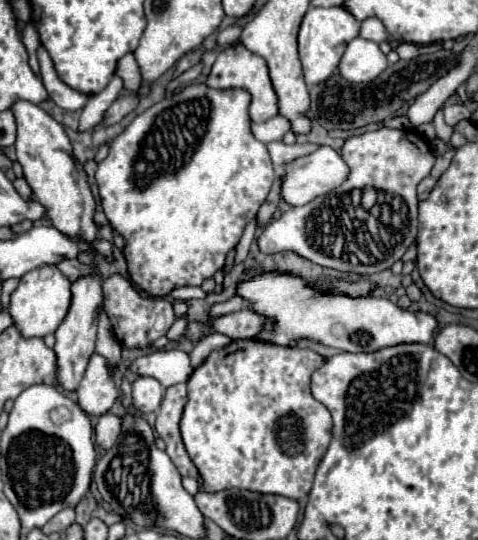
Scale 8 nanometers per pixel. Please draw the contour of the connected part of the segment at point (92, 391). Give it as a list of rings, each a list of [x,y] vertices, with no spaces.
[[[93,353],[87,365],[87,371],[77,387],[81,409],[93,417],[101,417],[113,407],[113,403],[117,401],[117,395],[119,391],[109,373],[107,359]]]

